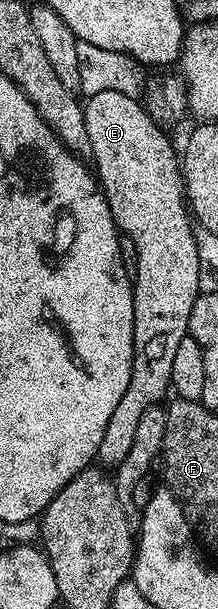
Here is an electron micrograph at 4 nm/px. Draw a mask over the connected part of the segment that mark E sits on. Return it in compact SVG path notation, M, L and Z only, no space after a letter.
M107 90L87 95L83 103L86 132L90 136L92 149L91 161L96 162L94 173L116 221L116 229L121 234L130 236L130 240L134 240L134 248L138 248L138 272L132 287L134 356L130 384L126 388L126 396L118 400L110 416L110 424L106 424L98 455L99 461L108 468L115 468L122 460L126 460L126 452L130 452L138 424L142 421L142 412L152 406L160 406L169 397L172 384L170 367L174 364L174 352L181 340L188 337L190 308L194 308L194 300L202 292L198 244L194 233L194 219L184 192L182 162L178 157L177 147L176 150L172 147L163 128L148 115L147 108L138 99L139 97L126 92Z

